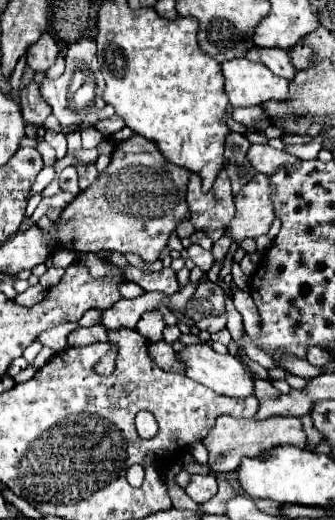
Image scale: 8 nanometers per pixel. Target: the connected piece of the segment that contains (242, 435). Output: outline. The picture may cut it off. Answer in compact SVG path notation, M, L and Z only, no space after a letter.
M220 416L216 418L216 424L210 428L202 444L208 450L208 466L222 474L222 472L232 472L240 466L242 458L248 456L260 456L268 448L280 446L280 444L290 444L298 448L306 448L306 434L302 430L302 422L292 416L274 416L270 420L254 420L254 418L230 418L230 416Z

